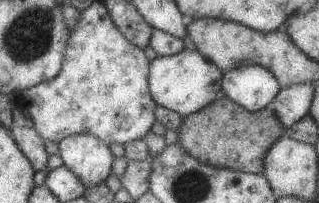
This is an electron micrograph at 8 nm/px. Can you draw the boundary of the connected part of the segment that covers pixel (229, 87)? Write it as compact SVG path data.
M246 64L223 74L221 94L249 112L271 106L281 91L275 75L261 65Z

